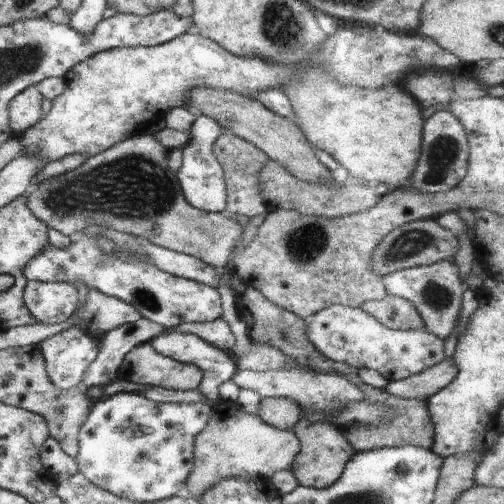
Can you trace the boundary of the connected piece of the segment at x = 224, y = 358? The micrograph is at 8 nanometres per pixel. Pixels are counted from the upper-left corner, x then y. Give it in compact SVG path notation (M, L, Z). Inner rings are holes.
M164 332L164 334L160 334L158 338L154 338L154 340L149 343L152 344L152 348L154 348L158 354L162 354L162 356L173 358L178 362L194 364L194 366L200 368L203 378L200 386L198 386L198 392L202 392L202 396L206 398L208 405L213 404L213 400L215 399L214 390L216 390L220 384L230 380L234 374L236 374L236 371L239 370L236 359L232 356L230 350L225 351L220 349L190 333L178 334L178 332Z

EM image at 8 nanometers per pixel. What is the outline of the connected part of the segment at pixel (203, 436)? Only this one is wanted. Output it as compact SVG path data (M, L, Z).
M242 409L232 416L213 412L206 428L195 437L192 472L185 486L198 499L208 488L228 478L254 480L256 476L264 476L269 479L279 470L288 470L298 450L300 441L293 430L278 430L258 414L246 414Z

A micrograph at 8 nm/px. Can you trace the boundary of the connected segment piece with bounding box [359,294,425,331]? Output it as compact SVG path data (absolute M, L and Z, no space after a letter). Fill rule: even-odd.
M387 294L380 300L366 301L359 307L374 316L386 328L403 331L425 329L424 321L416 312L416 308L404 298Z

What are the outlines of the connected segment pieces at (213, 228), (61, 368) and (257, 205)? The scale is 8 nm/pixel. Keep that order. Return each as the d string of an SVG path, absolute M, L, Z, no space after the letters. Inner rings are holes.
M153 134L128 137L110 146L108 150L88 157L74 170L32 186L26 194L28 210L48 228L58 230L64 236L72 237L92 227L116 230L194 256L218 270L221 278L222 274L226 274L226 265L231 254L243 238L244 228L236 220L230 220L230 216L225 216L225 212L206 212L190 205L183 196L177 173L170 170L168 163L169 150L166 150Z
M79 326L62 330L38 345L52 384L70 390L82 382L86 368L100 352L99 344Z
M222 133L212 146L214 158L220 162L224 172L224 182L226 186L227 205L226 211L236 216L254 218L254 216L266 216L268 206L262 202L260 188L258 188L258 172L264 166L264 162L269 158L255 144L248 142L238 136L238 134Z

